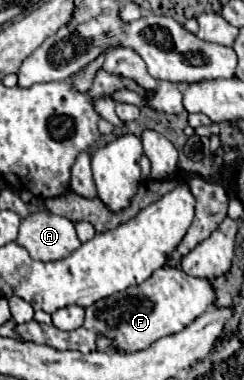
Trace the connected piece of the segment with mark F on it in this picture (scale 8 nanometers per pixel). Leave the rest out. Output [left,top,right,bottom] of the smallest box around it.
[18,267,216,353]

